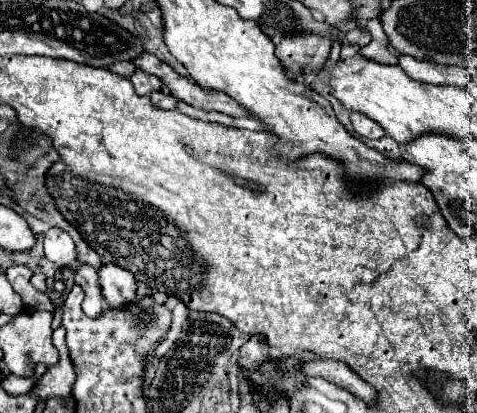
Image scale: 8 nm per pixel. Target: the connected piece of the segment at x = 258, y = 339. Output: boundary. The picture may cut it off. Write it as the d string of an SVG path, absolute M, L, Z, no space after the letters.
M254 334L242 348L240 348L240 358L238 364L244 368L256 368L262 360L270 358L270 350L268 350L268 342L264 336Z

